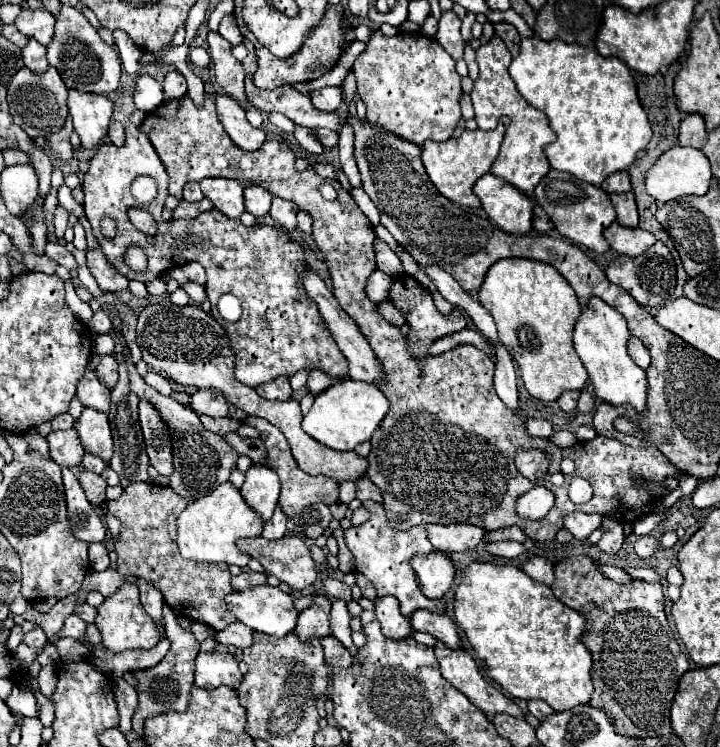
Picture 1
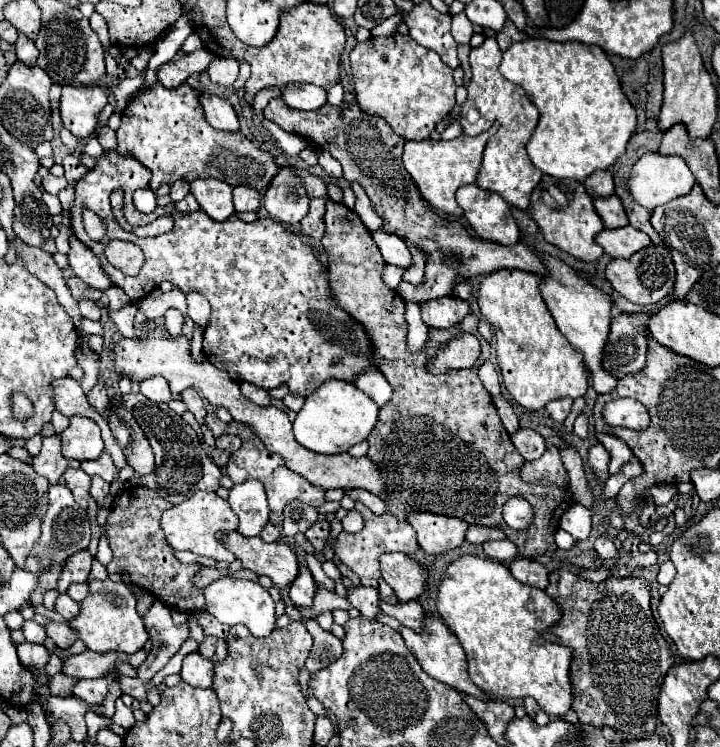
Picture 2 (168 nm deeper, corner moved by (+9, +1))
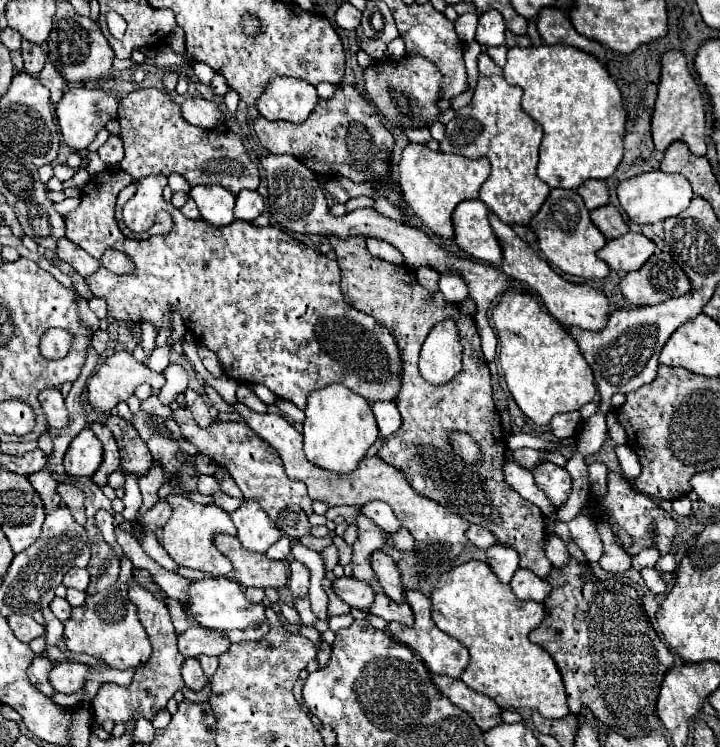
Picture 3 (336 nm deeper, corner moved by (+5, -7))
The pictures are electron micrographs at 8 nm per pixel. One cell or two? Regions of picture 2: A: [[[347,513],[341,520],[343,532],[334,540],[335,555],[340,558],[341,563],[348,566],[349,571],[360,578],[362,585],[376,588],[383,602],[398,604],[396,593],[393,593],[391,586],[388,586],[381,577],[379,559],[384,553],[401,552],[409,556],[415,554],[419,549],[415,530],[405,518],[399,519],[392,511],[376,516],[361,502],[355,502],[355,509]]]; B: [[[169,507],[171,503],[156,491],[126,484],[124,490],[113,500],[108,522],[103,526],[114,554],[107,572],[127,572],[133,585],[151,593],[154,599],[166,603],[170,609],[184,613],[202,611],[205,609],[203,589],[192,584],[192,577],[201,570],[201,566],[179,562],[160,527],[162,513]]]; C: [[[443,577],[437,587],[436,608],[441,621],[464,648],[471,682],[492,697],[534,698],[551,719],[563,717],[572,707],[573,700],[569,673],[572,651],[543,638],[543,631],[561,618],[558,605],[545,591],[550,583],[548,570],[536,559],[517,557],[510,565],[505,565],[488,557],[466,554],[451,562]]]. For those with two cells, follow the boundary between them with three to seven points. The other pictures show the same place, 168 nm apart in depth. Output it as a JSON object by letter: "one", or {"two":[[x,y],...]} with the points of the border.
{"A":{"two":[[355,508],[363,521],[363,526],[354,533],[343,531]]},"B":"one","C":{"two":[[507,565],[506,567],[511,575],[518,581],[540,587],[544,590]]}}

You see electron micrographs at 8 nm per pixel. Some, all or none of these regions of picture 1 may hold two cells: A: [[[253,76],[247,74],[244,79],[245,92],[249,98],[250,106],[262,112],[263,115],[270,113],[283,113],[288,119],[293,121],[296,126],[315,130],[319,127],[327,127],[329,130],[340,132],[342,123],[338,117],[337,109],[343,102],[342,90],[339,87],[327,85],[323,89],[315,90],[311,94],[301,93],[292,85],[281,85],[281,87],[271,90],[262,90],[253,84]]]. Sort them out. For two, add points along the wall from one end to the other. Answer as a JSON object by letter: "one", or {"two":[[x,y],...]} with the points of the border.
{"A":{"two":[[310,94],[312,104],[315,107],[328,112],[334,112]]}}

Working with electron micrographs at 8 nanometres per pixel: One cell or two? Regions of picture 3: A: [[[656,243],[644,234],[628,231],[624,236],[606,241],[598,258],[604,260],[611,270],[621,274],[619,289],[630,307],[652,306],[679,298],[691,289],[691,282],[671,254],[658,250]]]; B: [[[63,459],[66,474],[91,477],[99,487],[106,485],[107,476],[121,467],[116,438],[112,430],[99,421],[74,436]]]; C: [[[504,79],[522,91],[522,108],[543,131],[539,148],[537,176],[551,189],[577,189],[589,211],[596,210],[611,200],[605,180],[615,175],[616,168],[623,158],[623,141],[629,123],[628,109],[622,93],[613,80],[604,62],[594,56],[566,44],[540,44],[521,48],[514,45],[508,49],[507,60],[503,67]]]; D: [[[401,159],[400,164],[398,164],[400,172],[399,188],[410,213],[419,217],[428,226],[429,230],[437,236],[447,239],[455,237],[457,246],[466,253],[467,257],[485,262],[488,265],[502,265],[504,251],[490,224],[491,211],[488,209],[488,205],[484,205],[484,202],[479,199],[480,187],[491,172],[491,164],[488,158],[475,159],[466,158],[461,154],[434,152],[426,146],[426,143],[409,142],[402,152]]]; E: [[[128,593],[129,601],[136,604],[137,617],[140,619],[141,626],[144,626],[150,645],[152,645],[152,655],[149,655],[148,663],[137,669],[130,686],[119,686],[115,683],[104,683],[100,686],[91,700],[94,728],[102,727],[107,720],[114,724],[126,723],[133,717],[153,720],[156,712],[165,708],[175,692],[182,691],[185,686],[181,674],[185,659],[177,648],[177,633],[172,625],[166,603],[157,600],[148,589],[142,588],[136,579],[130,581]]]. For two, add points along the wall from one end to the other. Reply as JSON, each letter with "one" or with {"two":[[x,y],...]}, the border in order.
{"A":{"two":[[657,249],[637,269],[631,269],[621,275]]},"B":{"two":[[90,427],[102,446],[102,459],[94,473],[90,476]]},"C":{"two":[[604,180],[596,178],[586,179],[576,188]]},"D":{"two":[[478,199],[464,199],[452,211],[451,219],[455,236]]},"E":"one"}

